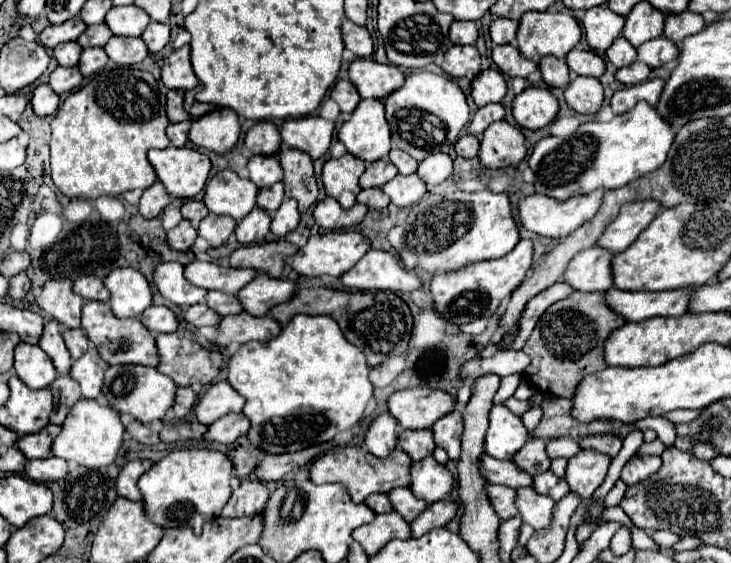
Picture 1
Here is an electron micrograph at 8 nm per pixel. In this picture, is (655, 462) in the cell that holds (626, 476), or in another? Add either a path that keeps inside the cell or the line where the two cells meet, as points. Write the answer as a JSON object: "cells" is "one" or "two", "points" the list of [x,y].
{"cells":"one","points":[[629,479]]}

